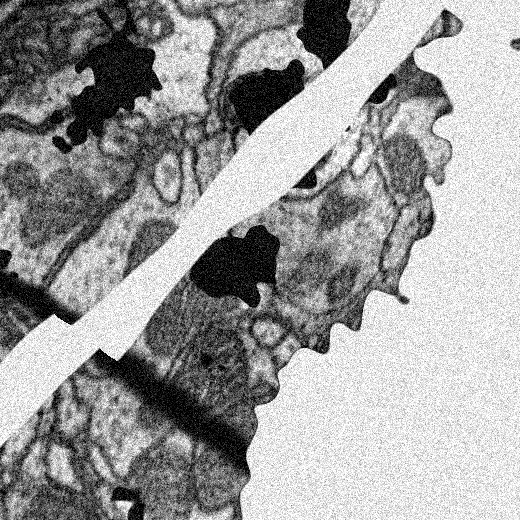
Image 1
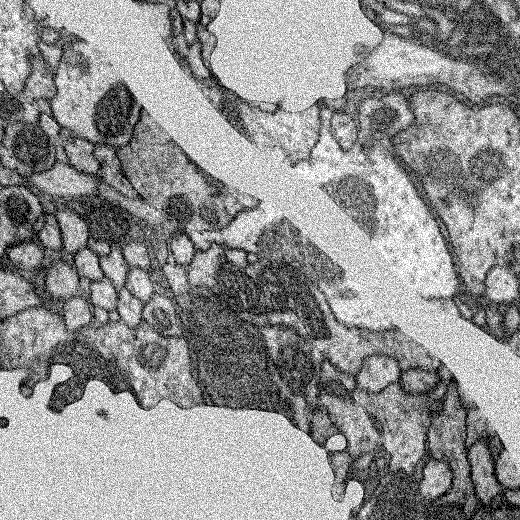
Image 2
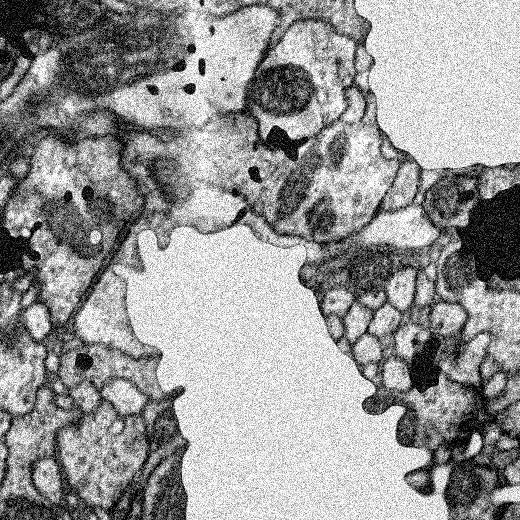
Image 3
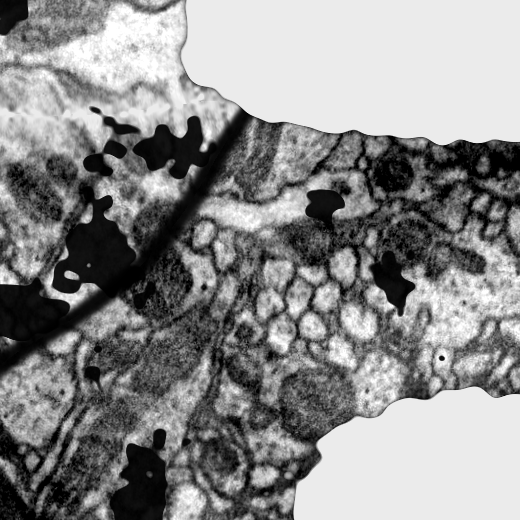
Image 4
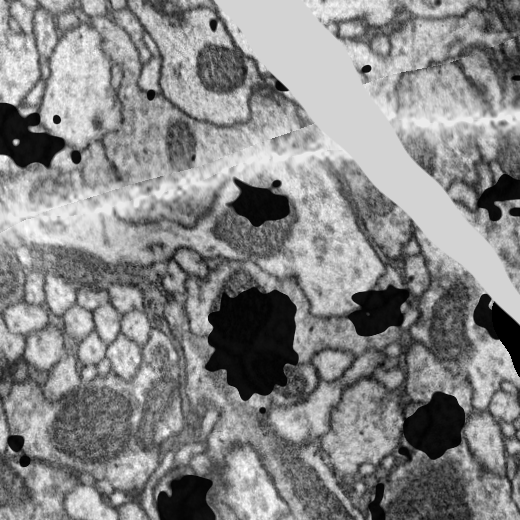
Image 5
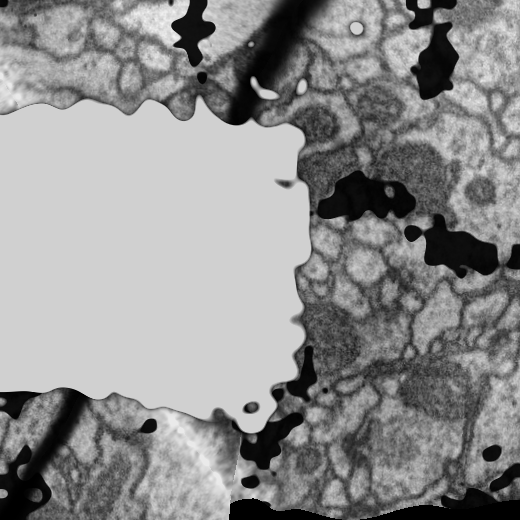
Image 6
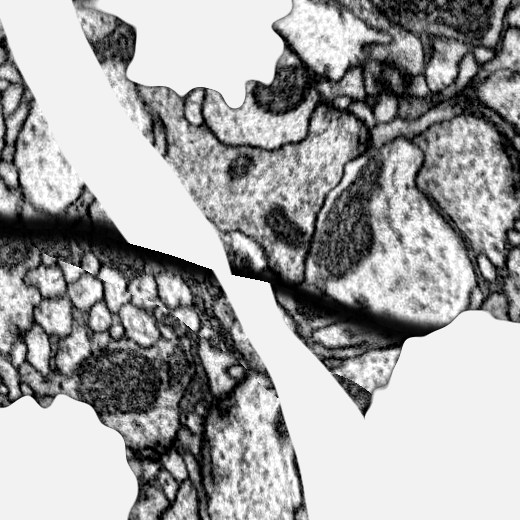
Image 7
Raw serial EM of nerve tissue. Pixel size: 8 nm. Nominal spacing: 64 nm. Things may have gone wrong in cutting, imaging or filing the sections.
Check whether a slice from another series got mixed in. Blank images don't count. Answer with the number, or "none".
none

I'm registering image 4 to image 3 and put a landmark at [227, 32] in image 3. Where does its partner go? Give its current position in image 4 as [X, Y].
[169, 22]

